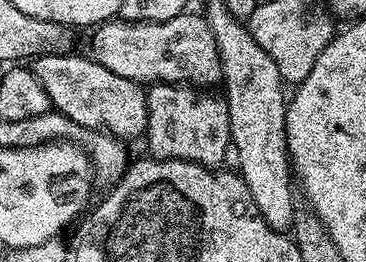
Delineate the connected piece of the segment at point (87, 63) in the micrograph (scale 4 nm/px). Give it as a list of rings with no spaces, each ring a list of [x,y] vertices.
[[[87,55],[38,56],[31,61],[32,73],[42,82],[42,90],[50,98],[52,108],[78,126],[107,132],[132,142],[135,136],[143,137],[148,126],[148,98],[145,89],[130,78],[106,70]]]

